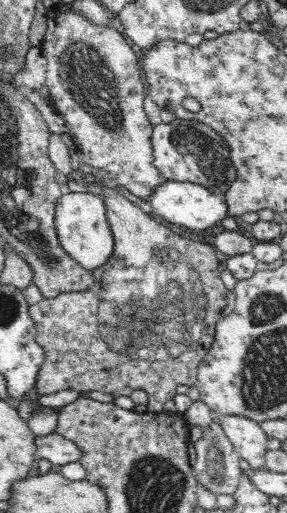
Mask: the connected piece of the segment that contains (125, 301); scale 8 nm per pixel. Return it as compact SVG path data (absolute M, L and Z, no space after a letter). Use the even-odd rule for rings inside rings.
M106 188L105 197L102 197L106 204L106 216L112 228L114 236L114 251L112 257L106 261L104 265L100 265L92 270L94 276L94 286L86 291L68 291L62 293L54 299L42 299L40 303L28 307L28 315L34 324L34 341L40 346L40 350L44 353L44 361L38 369L36 375L36 394L44 401L56 401L62 391L75 391L80 395L85 392L98 391L114 397L129 397L135 390L142 390L148 394L149 404L148 411L153 413L163 413L164 405L168 401L173 400L177 395L177 387L179 385L195 386L197 381L198 365L203 362L205 356L209 353L211 343L215 336L215 325L220 319L229 316L235 305L235 294L229 292L222 283L220 272L222 267L218 263L218 255L205 243L194 243L187 238L184 238L161 223L157 223L154 218L151 218L147 213L146 208L138 204L129 196L120 196L118 192Z

